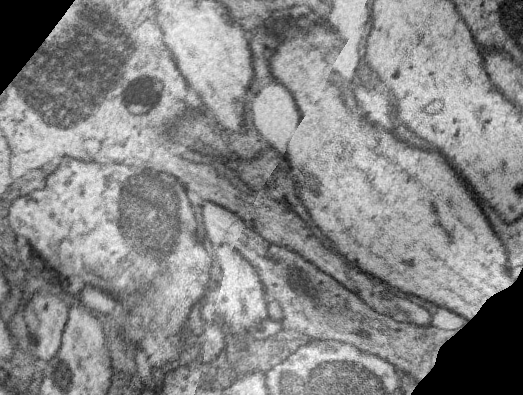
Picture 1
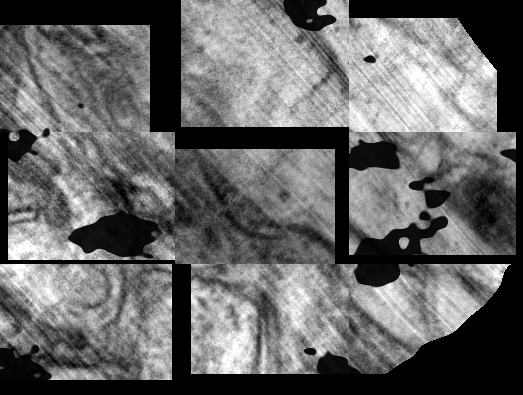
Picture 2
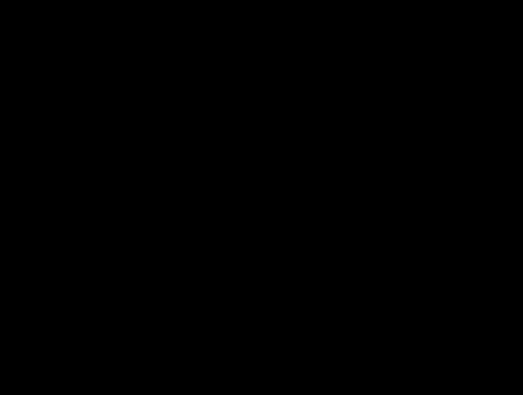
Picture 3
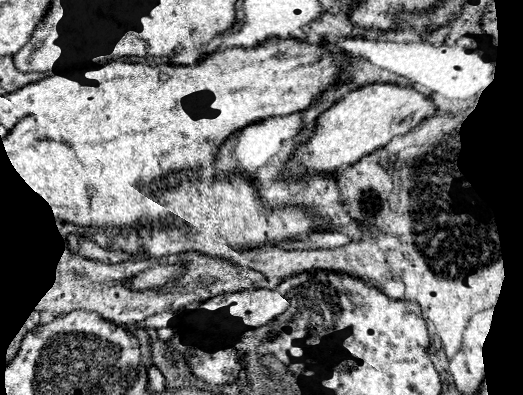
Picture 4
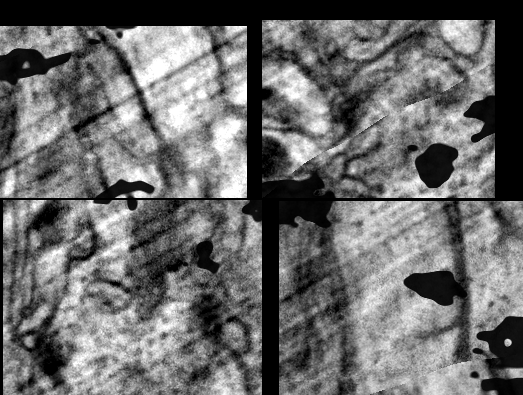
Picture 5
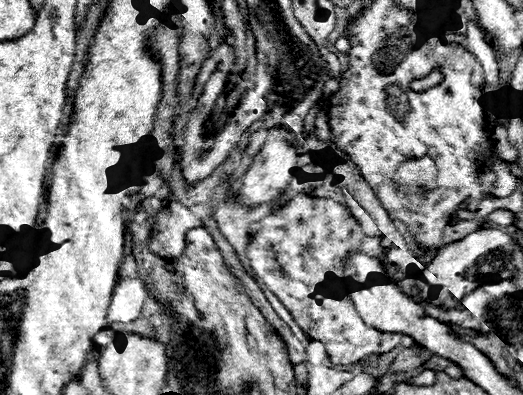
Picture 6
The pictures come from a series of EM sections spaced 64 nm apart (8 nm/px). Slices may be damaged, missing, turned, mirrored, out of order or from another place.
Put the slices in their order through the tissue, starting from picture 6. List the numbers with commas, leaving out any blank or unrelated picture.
6, 2, 5, 4, 1

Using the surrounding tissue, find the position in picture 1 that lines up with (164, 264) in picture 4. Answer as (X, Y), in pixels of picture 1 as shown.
(325, 278)

